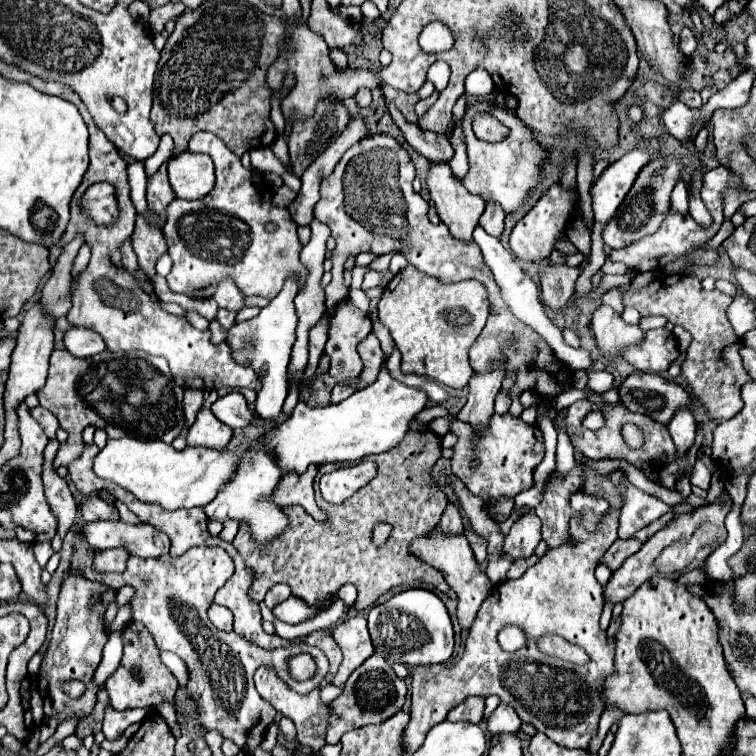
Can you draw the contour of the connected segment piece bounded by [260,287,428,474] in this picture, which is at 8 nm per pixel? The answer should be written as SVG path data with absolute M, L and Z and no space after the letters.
M376 287L365 291L367 297L371 298L370 318L374 334L380 340L381 348L386 354L378 380L372 386L354 392L350 398L342 400L340 404L310 408L304 402L298 402L294 412L282 424L270 428L264 436L260 436L260 444L264 444L264 450L276 458L276 464L282 474L288 472L304 474L304 470L310 464L322 466L338 462L356 462L362 460L364 456L392 450L408 432L408 426L414 420L414 416L426 406L428 398L424 392L408 388L402 382L396 382L386 370L386 362L394 349L395 342L388 328L378 318L377 305L383 293L381 290L383 289Z

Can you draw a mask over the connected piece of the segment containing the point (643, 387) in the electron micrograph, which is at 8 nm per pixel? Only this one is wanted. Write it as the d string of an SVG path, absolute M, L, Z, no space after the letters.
M636 372L620 384L620 400L630 412L646 414L668 424L680 408L690 408L690 394L676 382L658 374Z

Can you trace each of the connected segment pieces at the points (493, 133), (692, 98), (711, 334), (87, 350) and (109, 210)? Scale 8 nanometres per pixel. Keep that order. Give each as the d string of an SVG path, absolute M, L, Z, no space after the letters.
M478 112L474 116L472 128L480 140L488 140L488 142L500 142L510 134L510 130L504 124L500 124L500 120L488 112Z
M691 89L681 91L678 99L692 109L699 108L702 105L700 94Z
M672 274L672 276L664 276L658 280L652 280L648 286L640 288L640 290L632 290L630 284L626 286L618 286L618 290L622 292L622 302L624 306L632 306L640 312L640 316L664 316L668 322L686 328L692 334L692 344L688 348L688 360L684 360L682 364L682 376L686 376L688 386L692 388L694 396L704 404L706 412L716 418L716 420L726 420L736 416L742 410L742 398L740 398L740 388L750 382L752 378L748 376L748 372L742 366L742 358L740 358L740 348L742 348L742 340L734 334L728 318L726 318L726 308L732 304L732 298L712 290L706 292L700 284L700 280L696 276L688 276L688 274Z
M70 328L64 334L64 348L80 358L94 356L96 352L102 352L106 348L100 334L88 330L88 328Z
M94 184L82 198L84 212L98 224L112 224L118 218L116 190L112 184Z

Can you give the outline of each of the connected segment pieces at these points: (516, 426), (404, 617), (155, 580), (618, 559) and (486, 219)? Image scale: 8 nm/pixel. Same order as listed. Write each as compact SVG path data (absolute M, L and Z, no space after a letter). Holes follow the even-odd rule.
M492 414L488 428L480 432L476 438L476 428L462 420L450 422L450 432L458 438L458 442L452 446L452 472L456 468L456 476L466 484L466 488L484 498L488 504L498 500L500 496L516 496L524 490L528 490L532 482L532 472L536 464L544 458L544 444L542 444L542 432L538 426L526 424L522 418L506 414ZM472 458L476 458L478 466L472 470Z
M410 588L392 596L388 602L374 606L368 612L368 630L376 654L386 658L388 664L444 664L454 650L454 632L448 610L434 592L424 588Z
M78 536L74 542L70 568L74 572L80 572L84 578L92 582L106 584L116 592L122 586L132 586L136 590L132 600L128 602L128 606L132 608L132 618L136 622L142 622L150 630L158 650L170 650L188 664L190 682L186 688L192 692L194 700L198 702L200 722L208 730L222 732L224 738L236 742L242 750L254 750L256 746L260 746L268 726L274 722L274 708L260 698L252 680L260 664L272 666L278 672L278 676L284 678L286 684L300 694L308 694L314 688L318 688L320 680L326 676L328 660L324 652L320 652L314 646L300 642L288 648L262 650L260 646L244 640L242 636L222 634L218 628L212 626L206 612L218 588L222 588L224 582L234 572L234 562L226 550L196 546L178 558L170 554L158 556L158 558L146 558L146 560L130 556L128 570L122 574L96 572L92 568L94 554L96 554L96 548L90 546L84 540L84 536ZM144 576L148 578L148 584L142 582ZM298 654L310 654L316 660L316 674L310 680L294 680L288 672L288 660Z
M616 540L600 558L600 564L606 564L610 570L618 570L622 566L622 562L632 556L636 550L640 548L640 542L636 540Z
M486 204L486 210L484 214L480 216L480 226L494 238L500 238L502 236L502 230L504 230L504 210L498 206L498 204Z

